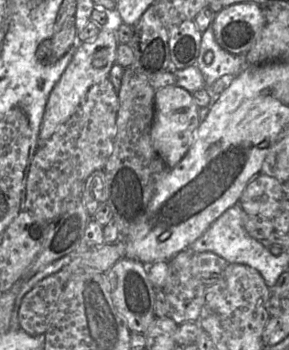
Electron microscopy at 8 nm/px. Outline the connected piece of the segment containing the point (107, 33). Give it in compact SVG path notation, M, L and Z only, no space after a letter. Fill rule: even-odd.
M101 28L93 41L75 45L73 57L50 92L46 103L39 132L39 146L46 142L76 112L86 93L93 85L108 78L112 66L116 63L118 44L116 33L113 30Z

